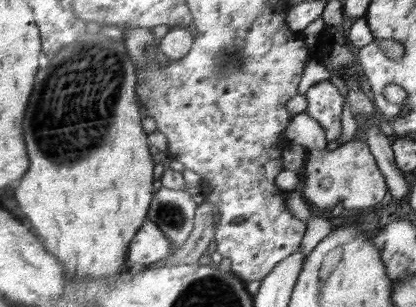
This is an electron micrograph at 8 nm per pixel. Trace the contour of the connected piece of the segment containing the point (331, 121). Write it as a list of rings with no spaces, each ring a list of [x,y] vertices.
[[[325,79],[311,86],[304,95],[309,103],[304,112],[323,127],[326,141],[329,143],[338,139],[341,134],[341,108],[343,108],[343,96],[339,90],[329,79]]]

